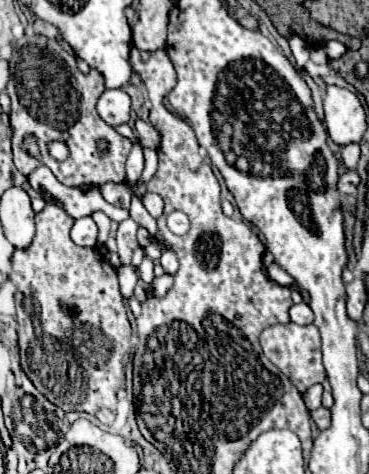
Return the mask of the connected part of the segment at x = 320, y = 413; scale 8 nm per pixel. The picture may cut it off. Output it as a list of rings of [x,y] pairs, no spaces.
[[[323,406],[317,408],[317,410],[313,410],[313,412],[311,412],[311,418],[313,418],[313,422],[317,424],[319,430],[331,426],[331,412],[329,412],[327,408],[323,408]]]

